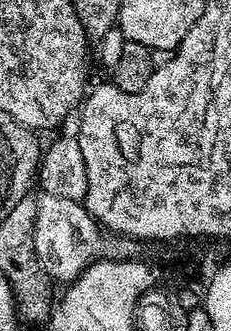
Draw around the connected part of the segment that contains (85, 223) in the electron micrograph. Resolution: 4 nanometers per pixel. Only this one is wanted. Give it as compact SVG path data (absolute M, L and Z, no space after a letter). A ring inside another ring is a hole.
M46 193L39 195L36 204L34 248L36 249L36 257L40 260L40 265L44 267L48 277L57 283L71 284L75 282L88 267L95 265L96 262L135 259L137 257L136 246L138 246L137 239L109 232L101 226L96 217L86 209L83 201L75 202L74 200L66 200L62 196L50 196Z

